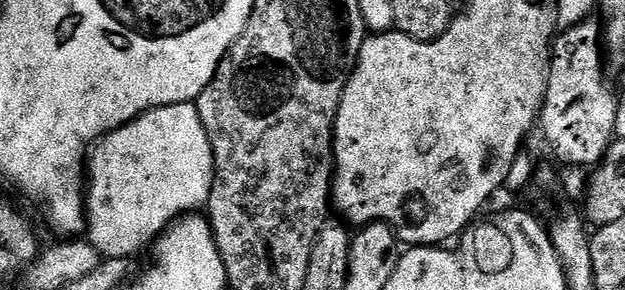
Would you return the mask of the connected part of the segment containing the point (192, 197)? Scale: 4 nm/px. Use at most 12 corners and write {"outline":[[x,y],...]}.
{"outline":[[196,104],[159,107],[92,146],[88,241],[136,258],[208,206]]}

